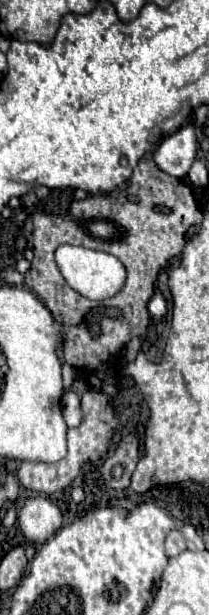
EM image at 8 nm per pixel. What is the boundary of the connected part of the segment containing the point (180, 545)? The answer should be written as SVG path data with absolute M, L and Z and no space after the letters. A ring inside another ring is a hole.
M172 529L170 535L166 537L166 555L168 555L168 557L174 557L174 555L182 553L184 549L186 549L184 535L180 533L180 529Z

